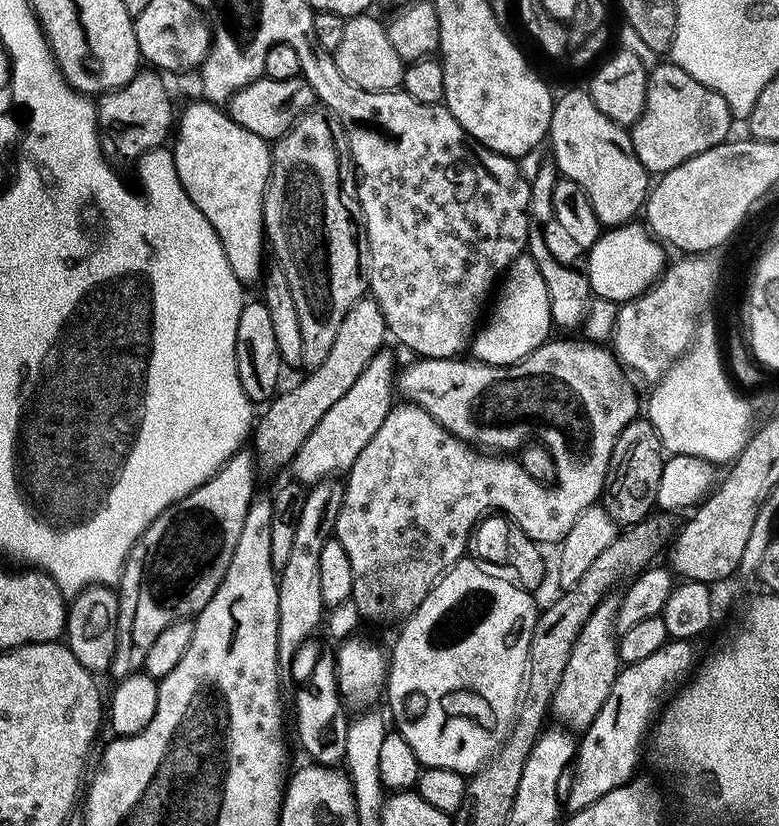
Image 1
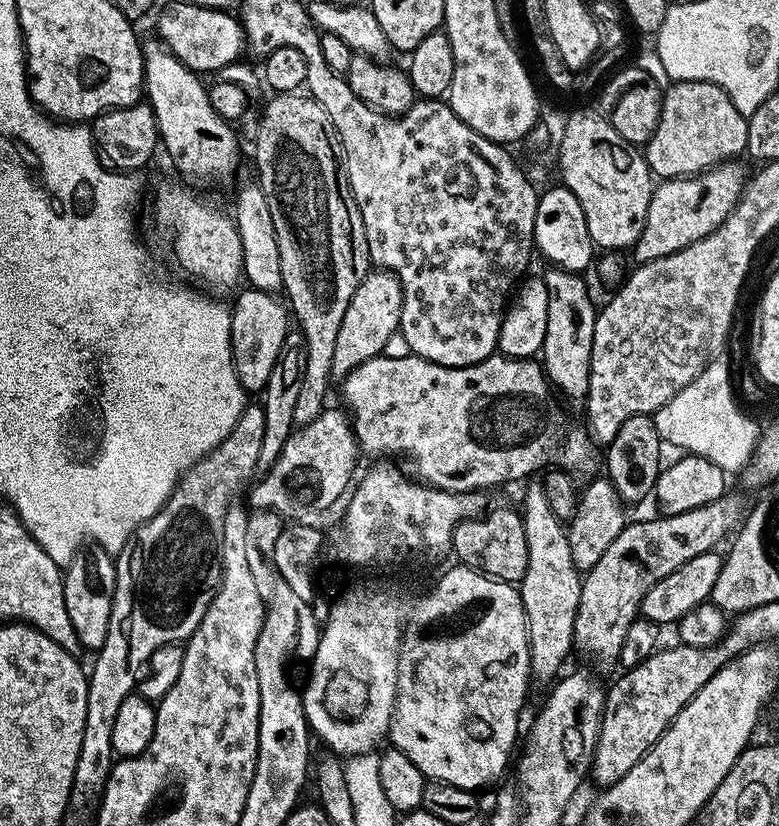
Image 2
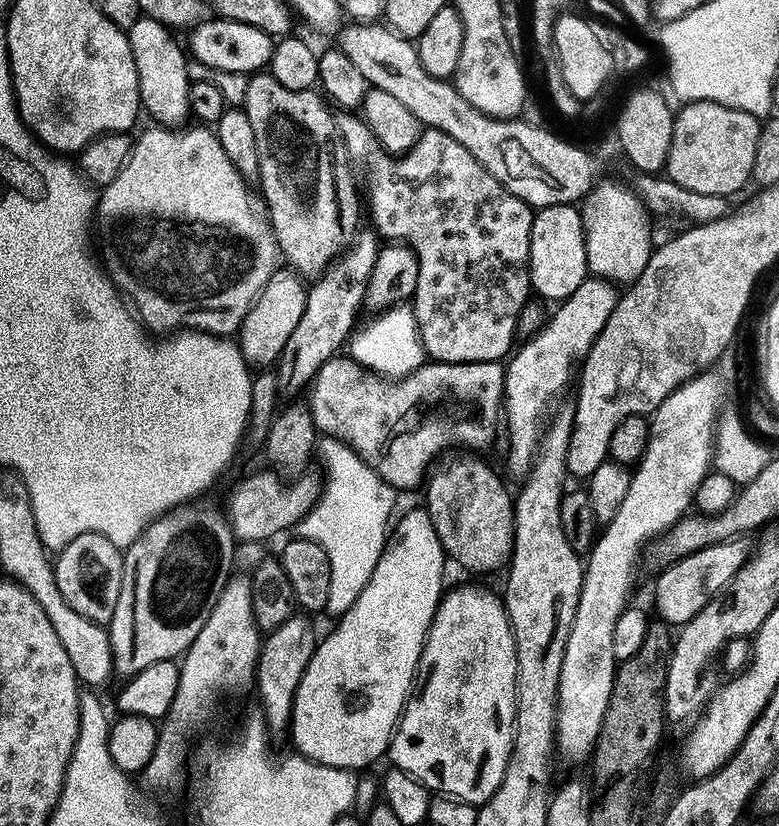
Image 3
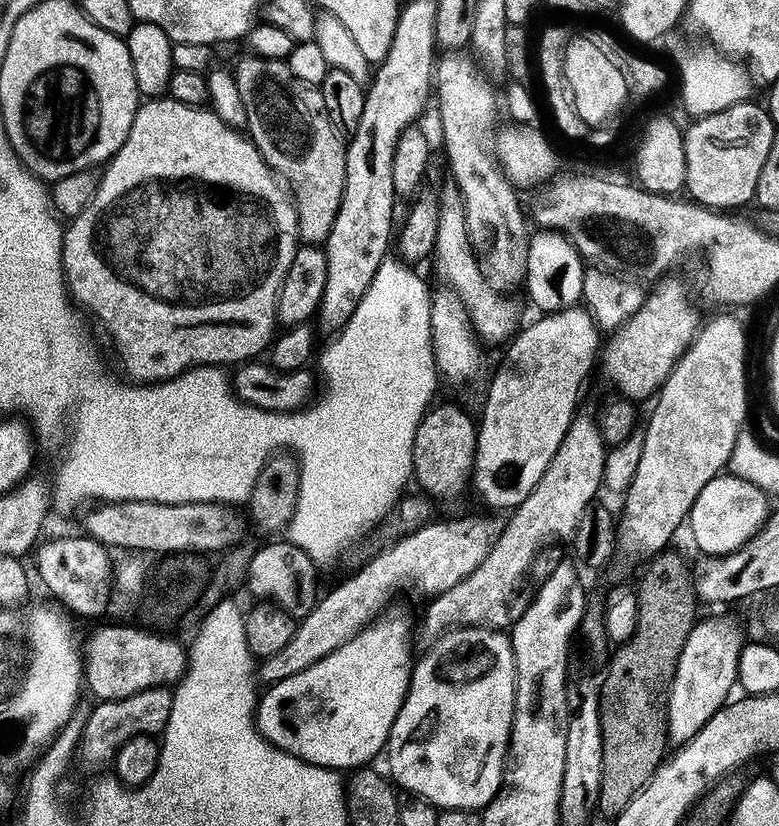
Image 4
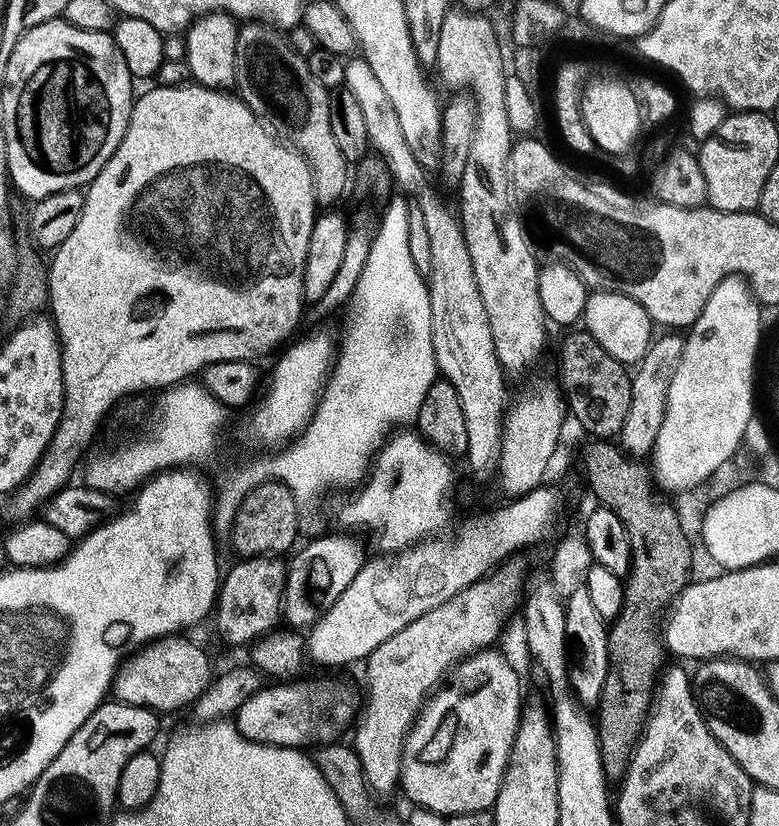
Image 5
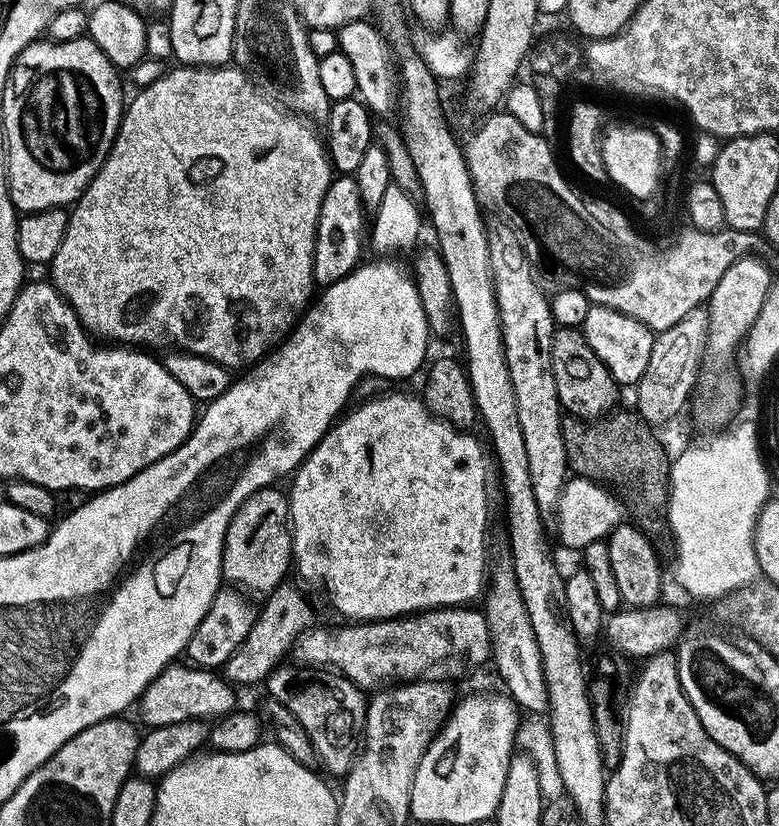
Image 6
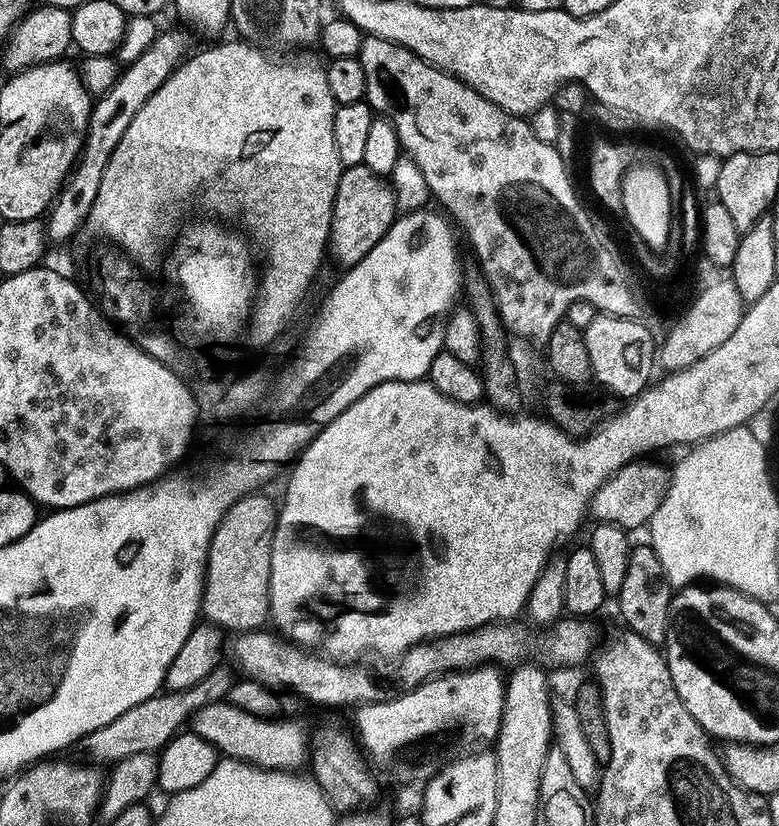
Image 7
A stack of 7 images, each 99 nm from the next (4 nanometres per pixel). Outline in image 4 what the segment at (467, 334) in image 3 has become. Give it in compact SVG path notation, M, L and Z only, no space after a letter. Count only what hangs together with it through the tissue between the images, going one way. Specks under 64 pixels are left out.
M448 182L448 185L444 189L440 188L438 193L440 213L434 253L436 272L453 288L448 287L454 293L455 299L463 302L477 337L485 345L500 343L503 345L511 341L518 331L518 325L521 323L520 308L510 297L503 296L499 287L490 283L484 268L481 267L480 260L476 257L476 251L472 249L472 243L468 237L464 199L460 196L459 188L455 183Z

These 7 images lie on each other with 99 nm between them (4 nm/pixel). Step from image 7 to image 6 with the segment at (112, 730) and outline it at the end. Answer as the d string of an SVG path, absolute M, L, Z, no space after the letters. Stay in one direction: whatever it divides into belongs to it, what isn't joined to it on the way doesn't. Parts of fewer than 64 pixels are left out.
M291 582L277 586L261 604L264 605L259 605L250 634L224 667L225 679L236 686L265 681L269 673L283 661L283 654L285 656L295 644L296 637L307 631L315 621L311 602Z

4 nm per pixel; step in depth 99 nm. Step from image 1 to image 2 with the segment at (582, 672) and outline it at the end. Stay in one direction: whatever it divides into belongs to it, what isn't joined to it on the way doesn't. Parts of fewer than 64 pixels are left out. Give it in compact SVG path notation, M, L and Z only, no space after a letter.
M728 494L713 504L686 514L660 514L657 517L657 520L640 520L637 524L625 523L618 538L606 546L606 554L602 554L583 577L573 628L574 644L600 668L608 668L619 661L622 642L626 642L626 630L630 630L637 620L646 592L660 579L677 571L683 563L715 549L715 544L741 523L742 512L740 516L739 502Z

